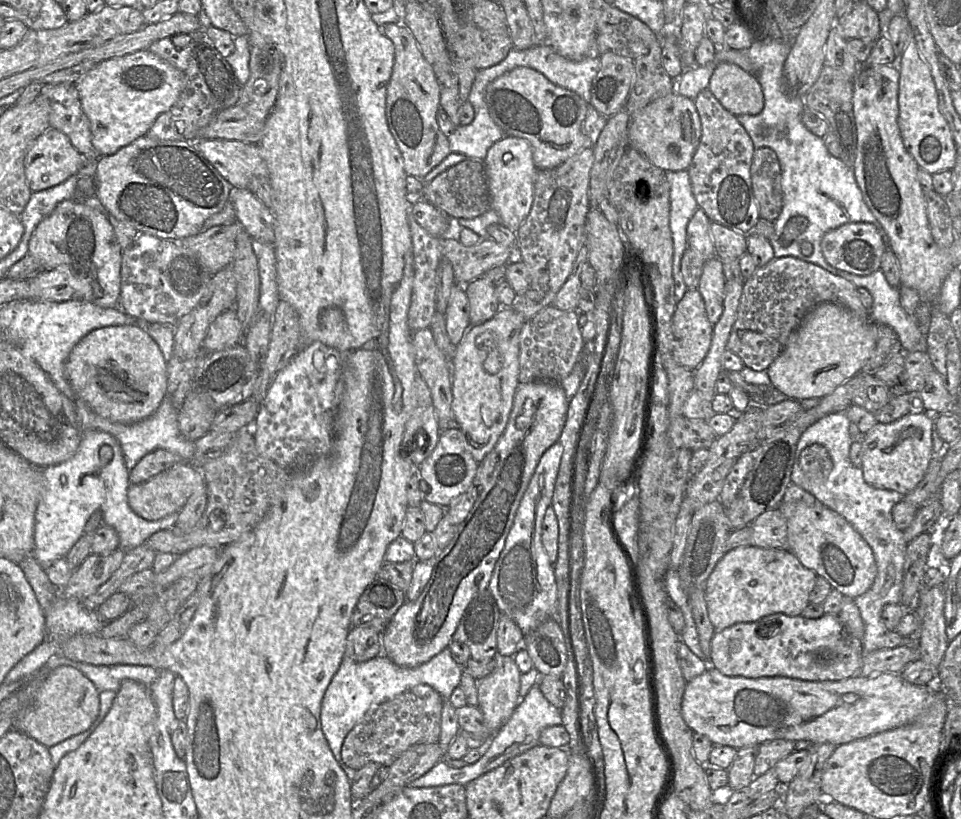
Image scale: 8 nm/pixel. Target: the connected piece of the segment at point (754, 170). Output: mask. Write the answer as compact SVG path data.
M768 147L756 148L750 174L759 217L774 222L782 209L781 168L776 153Z

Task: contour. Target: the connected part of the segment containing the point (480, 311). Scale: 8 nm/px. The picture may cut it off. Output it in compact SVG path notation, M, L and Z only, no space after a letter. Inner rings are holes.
M484 276L472 280L465 286L470 305L471 325L486 322L502 308L495 286Z

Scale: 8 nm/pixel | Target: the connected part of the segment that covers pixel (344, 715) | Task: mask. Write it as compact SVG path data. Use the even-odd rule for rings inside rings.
M379 655L366 662L355 662L344 657L325 691L320 713L322 730L336 761L349 780L354 779L357 771L348 767L341 757L341 748L346 735L379 705L412 688L394 687L406 679L398 679L391 675L388 672L389 662L392 661L384 655Z

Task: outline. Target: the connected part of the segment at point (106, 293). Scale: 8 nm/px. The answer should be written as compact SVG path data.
M75 200L60 202L33 231L28 254L36 258L43 271L66 266L74 279L78 300L103 308L119 307L121 255L114 229L98 210Z

